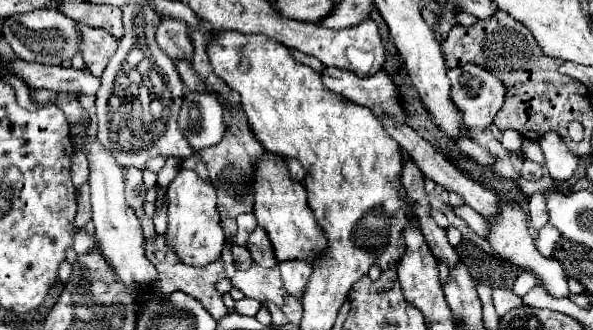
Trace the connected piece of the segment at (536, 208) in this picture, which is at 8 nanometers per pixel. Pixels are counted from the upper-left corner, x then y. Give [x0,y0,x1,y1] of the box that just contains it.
[528,193,549,230]

